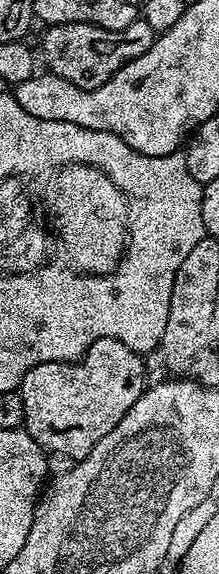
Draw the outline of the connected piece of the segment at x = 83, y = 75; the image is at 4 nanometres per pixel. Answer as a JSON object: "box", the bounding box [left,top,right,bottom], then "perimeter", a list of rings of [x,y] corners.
{"box":[40,16,156,90],"perimeter":[[[141,16],[120,32],[96,28],[92,24],[56,24],[45,27],[41,32],[40,58],[46,61],[45,69],[82,90],[100,88],[100,84],[108,81],[124,64],[144,56],[156,37],[154,29]]]}

